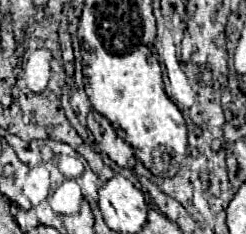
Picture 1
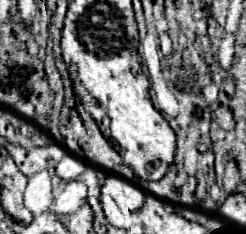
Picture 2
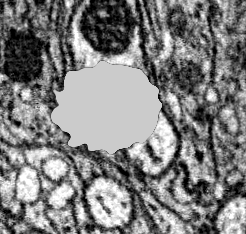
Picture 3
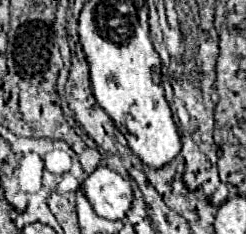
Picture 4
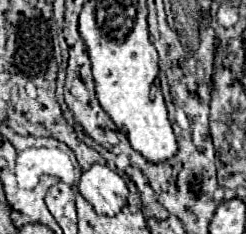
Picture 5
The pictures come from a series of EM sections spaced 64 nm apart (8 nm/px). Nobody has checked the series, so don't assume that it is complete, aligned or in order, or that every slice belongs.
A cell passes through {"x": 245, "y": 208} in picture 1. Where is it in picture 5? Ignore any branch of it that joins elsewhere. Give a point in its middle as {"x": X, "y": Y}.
{"x": 228, "y": 225}

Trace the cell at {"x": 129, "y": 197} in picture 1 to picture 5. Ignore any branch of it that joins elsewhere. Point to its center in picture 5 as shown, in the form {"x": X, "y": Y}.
{"x": 107, "y": 192}

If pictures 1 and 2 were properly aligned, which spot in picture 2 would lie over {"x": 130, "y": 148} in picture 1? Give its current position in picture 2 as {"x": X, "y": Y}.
{"x": 119, "y": 156}

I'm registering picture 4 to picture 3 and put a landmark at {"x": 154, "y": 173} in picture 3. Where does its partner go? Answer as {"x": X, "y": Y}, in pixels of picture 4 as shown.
{"x": 159, "y": 169}

